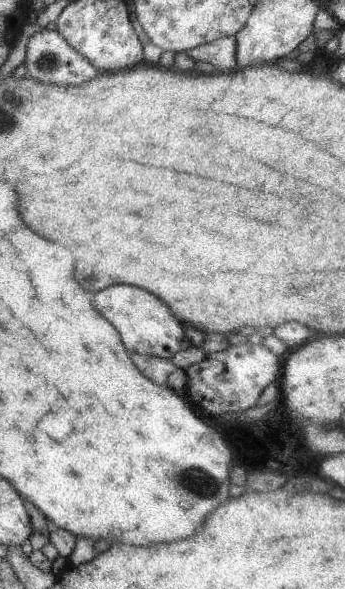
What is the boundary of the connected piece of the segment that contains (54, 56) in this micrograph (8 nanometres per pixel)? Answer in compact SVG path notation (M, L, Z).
M47 28L30 37L23 65L28 70L25 78L53 84L54 86L78 86L100 73L86 57L82 57L76 49L68 45L67 40L60 35L58 30L54 31L54 29Z

